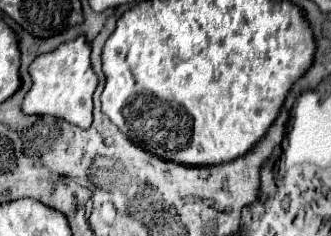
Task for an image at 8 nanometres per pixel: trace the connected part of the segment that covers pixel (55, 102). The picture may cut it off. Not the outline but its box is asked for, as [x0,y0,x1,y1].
[22,37,98,129]

